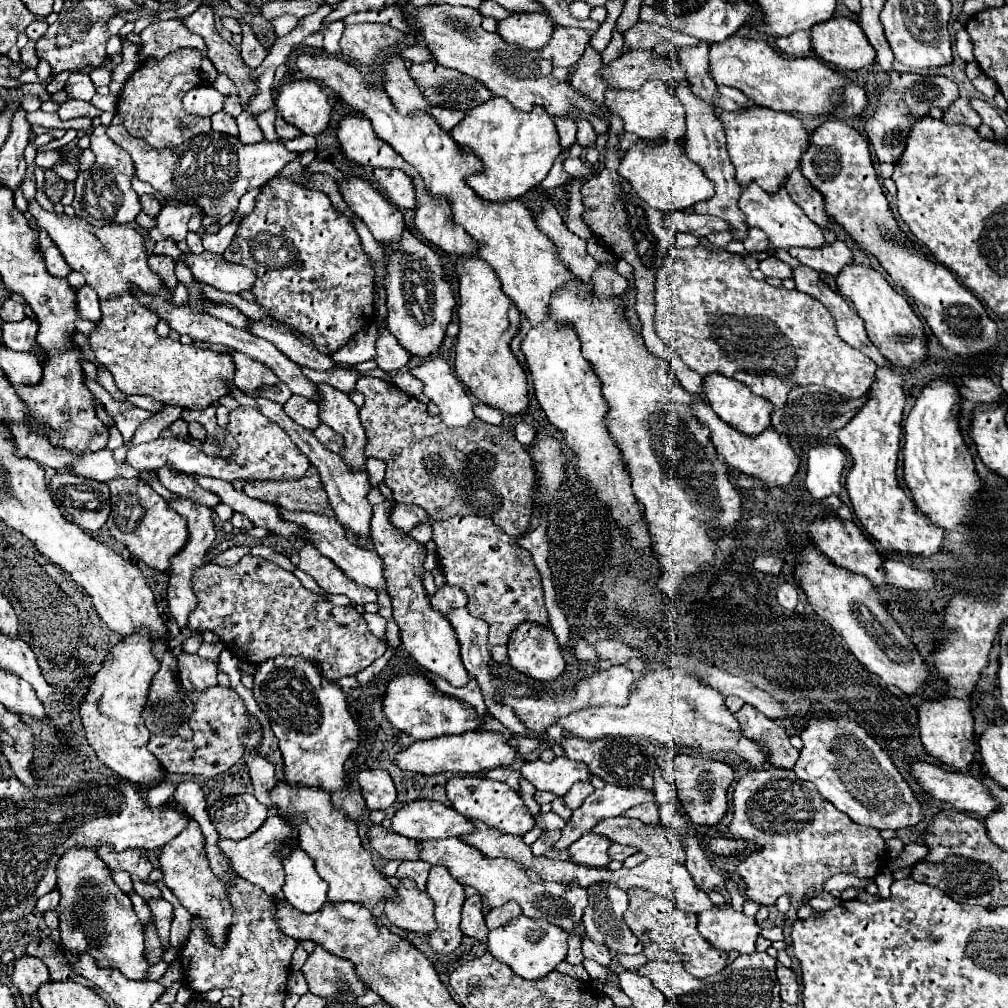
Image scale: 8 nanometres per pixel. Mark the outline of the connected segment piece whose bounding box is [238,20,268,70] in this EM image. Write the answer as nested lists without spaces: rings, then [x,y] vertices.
[[[238,20],[240,26],[242,26],[242,44],[240,44],[240,54],[242,54],[242,60],[248,68],[258,68],[262,64],[262,60],[266,58],[266,50],[260,46],[260,42],[254,38],[252,30],[250,30],[250,24],[244,22],[244,20]]]

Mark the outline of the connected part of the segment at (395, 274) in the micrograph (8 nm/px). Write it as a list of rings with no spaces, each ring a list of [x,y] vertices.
[[[408,228],[402,232],[402,244],[398,248],[384,246],[386,256],[386,306],[388,306],[388,332],[396,336],[400,346],[410,354],[428,358],[438,350],[444,340],[446,326],[452,320],[456,306],[456,294],[450,280],[444,274],[442,260],[436,250],[418,240]]]

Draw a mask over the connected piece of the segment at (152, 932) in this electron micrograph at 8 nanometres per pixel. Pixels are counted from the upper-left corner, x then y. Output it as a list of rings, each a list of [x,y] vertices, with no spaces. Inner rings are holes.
[[[154,918],[148,920],[146,928],[144,928],[144,934],[146,934],[146,950],[144,950],[144,956],[148,960],[148,964],[158,964],[162,960],[162,954],[164,954],[164,944],[160,942],[160,936],[156,934],[156,924],[154,924]]]

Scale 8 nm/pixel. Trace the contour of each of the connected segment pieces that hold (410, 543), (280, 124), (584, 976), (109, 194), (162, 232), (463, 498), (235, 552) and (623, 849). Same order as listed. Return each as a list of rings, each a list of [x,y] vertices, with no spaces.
[[[384,500],[382,504],[374,506],[370,538],[372,538],[374,550],[384,560],[384,578],[386,578],[388,594],[394,606],[394,620],[400,626],[402,646],[426,670],[436,672],[438,676],[446,678],[456,688],[466,686],[468,672],[460,660],[456,632],[440,612],[430,608],[430,600],[422,586],[422,576],[424,576],[422,562],[426,558],[426,550],[422,544],[408,538],[408,534],[404,534],[402,530],[396,530],[390,524],[390,510],[392,510],[392,500]]]
[[[276,118],[276,132],[278,132],[278,136],[280,136],[284,142],[286,142],[286,140],[292,140],[292,138],[296,138],[296,136],[302,134],[298,128],[294,128],[292,124],[288,124],[288,122],[280,120],[280,118]]]
[[[562,961],[556,966],[555,970],[582,982],[588,982],[590,980],[590,976],[582,964],[572,965],[566,961]]]
[[[98,126],[92,134],[92,152],[96,156],[96,162],[90,170],[80,172],[76,180],[76,194],[72,208],[76,210],[76,216],[86,220],[92,226],[104,226],[104,224],[128,224],[132,222],[140,208],[138,194],[132,190],[132,176],[134,176],[134,162],[126,150],[116,146],[106,136],[106,126]]]
[[[166,204],[158,214],[158,226],[150,230],[150,238],[154,242],[172,238],[172,240],[186,240],[188,234],[188,220],[194,214],[202,214],[202,208],[196,204]]]
[[[370,375],[360,376],[356,390],[364,395],[360,420],[368,436],[366,452],[368,456],[386,462],[384,484],[392,490],[396,502],[416,504],[424,508],[430,520],[442,520],[454,514],[476,514],[492,518],[494,524],[498,524],[506,534],[514,538],[520,538],[528,532],[534,514],[536,472],[530,454],[514,438],[512,432],[504,432],[500,426],[490,426],[476,418],[464,428],[448,428],[438,414],[432,416],[428,412],[426,404],[398,390],[392,382]]]
[[[234,546],[234,548],[218,554],[218,556],[214,558],[214,562],[220,564],[220,566],[234,566],[234,564],[236,564],[242,556],[246,556],[246,554],[250,554],[250,548],[248,548],[248,546]]]
[[[612,844],[610,850],[608,850],[610,858],[612,858],[612,860],[620,860],[620,862],[624,862],[628,856],[632,856],[632,854],[636,854],[636,852],[638,852],[636,848],[630,848],[630,846],[624,846],[624,844]]]

